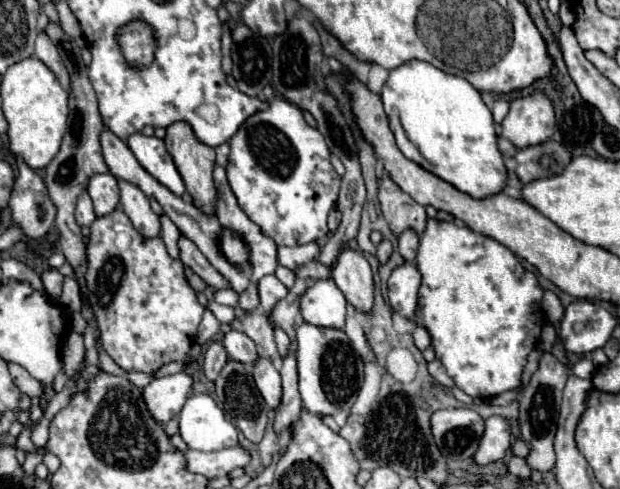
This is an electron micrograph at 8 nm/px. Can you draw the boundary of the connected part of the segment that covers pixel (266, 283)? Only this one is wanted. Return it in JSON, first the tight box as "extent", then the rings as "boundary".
{"extent":[258,274,288,314],"boundary":[[[268,274],[258,282],[258,292],[260,292],[260,310],[266,314],[270,312],[270,308],[274,308],[278,300],[282,300],[282,296],[286,296],[288,288],[274,274]]]}

